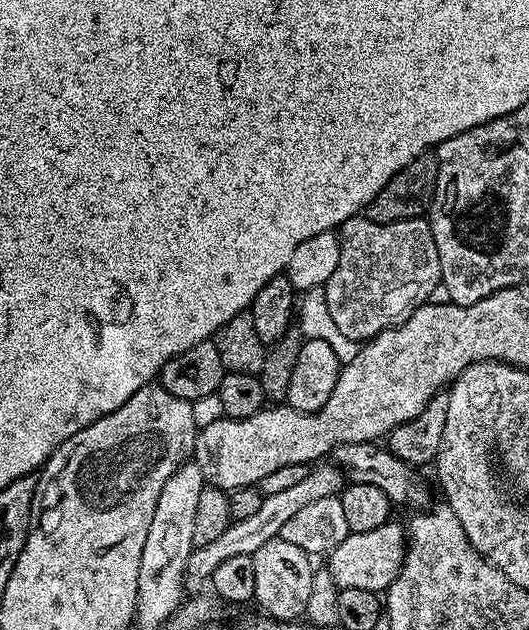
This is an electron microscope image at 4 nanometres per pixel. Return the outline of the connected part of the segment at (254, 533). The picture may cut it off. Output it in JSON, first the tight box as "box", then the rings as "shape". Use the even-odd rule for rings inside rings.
{"box":[186,461,345,584],"shape":[[[323,461],[312,466],[308,470],[306,477],[282,493],[264,495],[261,505],[254,513],[249,513],[249,517],[236,519],[231,522],[221,533],[221,537],[216,537],[214,541],[209,541],[209,545],[201,545],[191,552],[187,562],[186,582],[206,584],[211,578],[213,569],[221,565],[221,561],[229,561],[229,557],[241,557],[242,555],[255,555],[265,541],[279,538],[279,530],[301,509],[304,505],[309,505],[309,501],[321,501],[321,497],[338,495],[345,486],[345,475],[334,462]],[[328,462],[328,463],[327,463]],[[320,466],[320,467],[319,467]]]}

